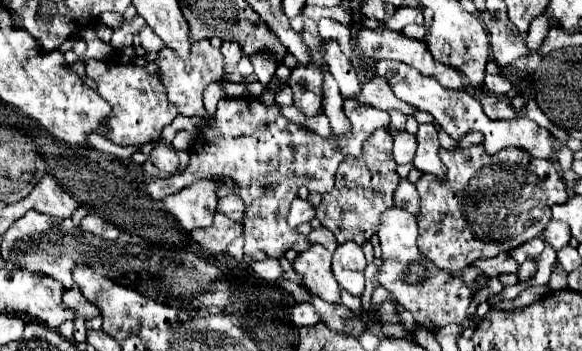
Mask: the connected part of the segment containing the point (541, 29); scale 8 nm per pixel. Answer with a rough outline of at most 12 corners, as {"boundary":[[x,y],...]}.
{"boundary":[[545,16],[531,22],[527,34],[529,52],[539,52],[549,32]]}

